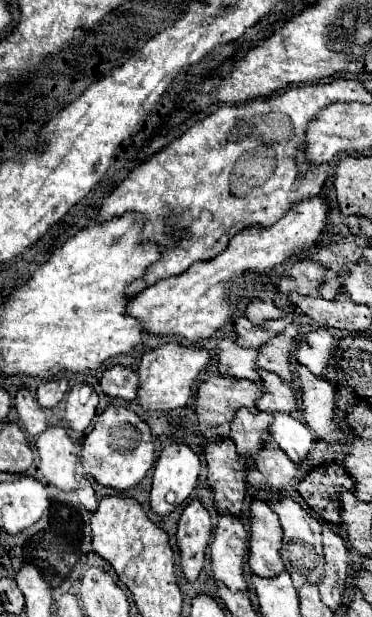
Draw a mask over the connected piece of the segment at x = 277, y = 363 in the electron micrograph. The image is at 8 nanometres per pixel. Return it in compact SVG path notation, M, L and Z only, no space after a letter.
M297 323L289 325L279 337L275 337L273 341L269 341L267 345L263 345L259 349L259 359L257 365L261 369L267 369L275 375L279 375L281 379L293 383L295 381L295 363L293 363L293 355L295 355L295 347L299 347L299 339L297 339Z

